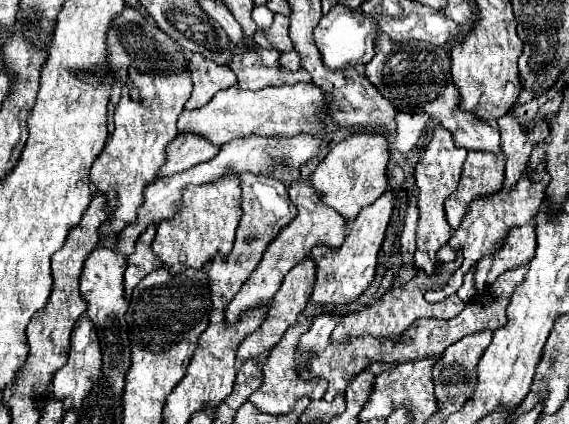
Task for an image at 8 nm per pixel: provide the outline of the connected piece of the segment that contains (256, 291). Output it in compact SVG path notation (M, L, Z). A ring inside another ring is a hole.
M302 180L294 182L288 188L288 196L290 196L292 204L296 204L298 216L286 228L280 230L280 234L278 234L278 238L274 238L274 242L270 242L270 246L266 248L258 268L250 274L250 278L244 282L240 292L230 300L228 308L226 308L226 326L228 328L234 326L244 312L268 304L270 298L278 292L278 286L282 284L284 274L288 270L292 270L296 264L300 264L310 254L310 250L314 246L326 246L330 250L336 250L344 240L344 230L346 230L344 218L338 212L324 206L322 202L318 202L320 198L314 192L314 188L310 186L310 182L302 182Z

